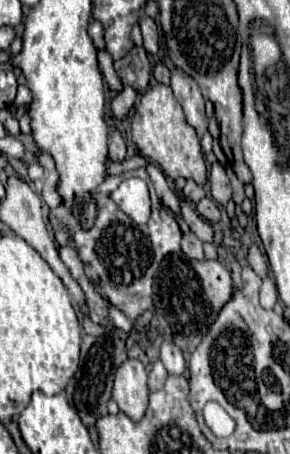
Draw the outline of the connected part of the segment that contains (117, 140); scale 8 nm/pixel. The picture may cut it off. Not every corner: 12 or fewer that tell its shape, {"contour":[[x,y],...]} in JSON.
{"contour":[[118,131],[110,135],[108,159],[122,163],[126,143]]}

